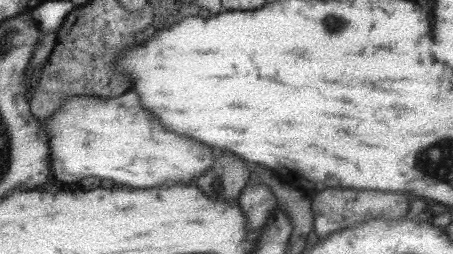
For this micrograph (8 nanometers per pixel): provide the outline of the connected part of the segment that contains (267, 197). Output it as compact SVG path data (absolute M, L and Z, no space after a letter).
M258 183L246 185L246 189L242 189L242 195L238 197L238 203L242 213L245 214L246 229L260 233L268 215L275 209L276 198L266 185Z

